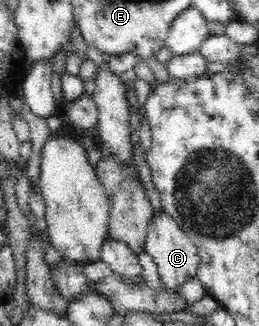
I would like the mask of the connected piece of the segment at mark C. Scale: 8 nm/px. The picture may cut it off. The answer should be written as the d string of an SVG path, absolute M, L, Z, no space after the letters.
M165 210L161 214L154 214L147 226L147 238L145 240L144 252L152 256L153 262L157 264L157 272L161 282L167 289L177 290L184 282L196 277L200 261L198 248L189 236L179 227Z

